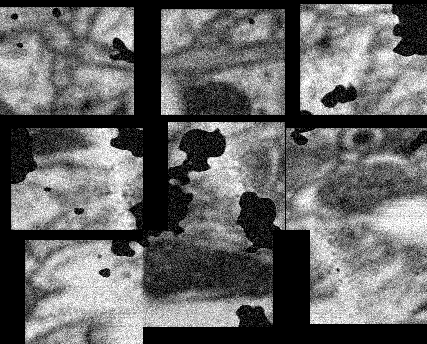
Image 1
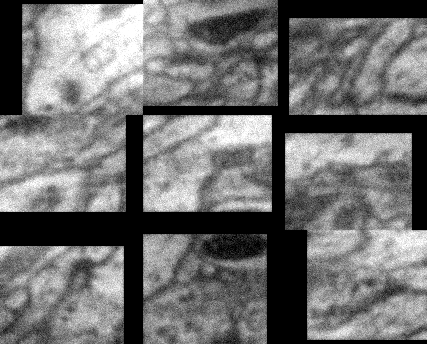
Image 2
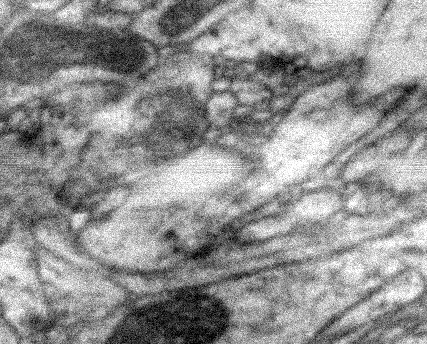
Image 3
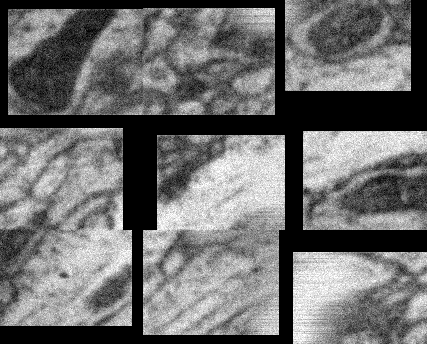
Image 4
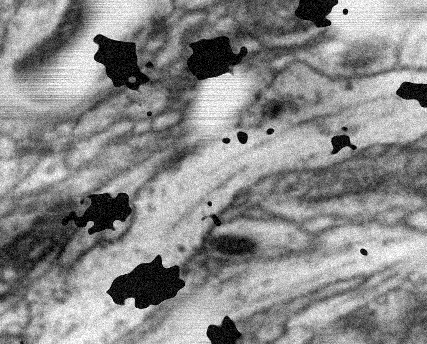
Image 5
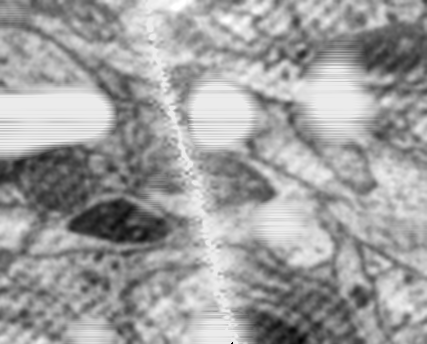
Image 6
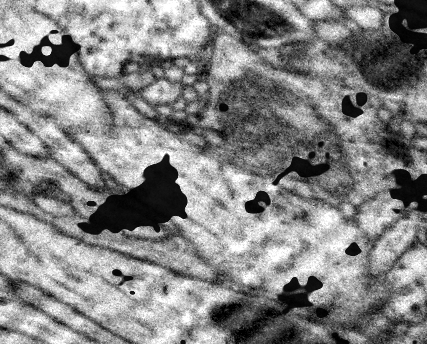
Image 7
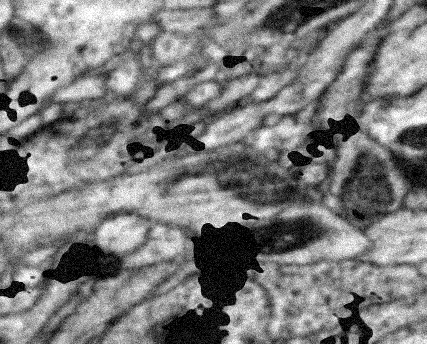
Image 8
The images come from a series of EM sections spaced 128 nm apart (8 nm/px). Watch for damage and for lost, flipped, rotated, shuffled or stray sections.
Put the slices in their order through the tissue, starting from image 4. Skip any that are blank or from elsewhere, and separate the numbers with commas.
4, 5, 2, 8, 6, 1, 3, 7

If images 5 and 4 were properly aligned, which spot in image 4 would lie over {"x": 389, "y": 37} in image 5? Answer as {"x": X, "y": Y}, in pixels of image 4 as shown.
{"x": 372, "y": 12}

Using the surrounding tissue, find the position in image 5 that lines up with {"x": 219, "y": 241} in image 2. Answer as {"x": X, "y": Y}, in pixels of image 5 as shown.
{"x": 237, "y": 237}

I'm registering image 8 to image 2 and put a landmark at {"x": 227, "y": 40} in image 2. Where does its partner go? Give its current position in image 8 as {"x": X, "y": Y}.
{"x": 234, "y": 49}

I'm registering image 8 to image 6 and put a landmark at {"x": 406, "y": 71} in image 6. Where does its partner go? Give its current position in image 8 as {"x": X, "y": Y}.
{"x": 22, "y": 62}

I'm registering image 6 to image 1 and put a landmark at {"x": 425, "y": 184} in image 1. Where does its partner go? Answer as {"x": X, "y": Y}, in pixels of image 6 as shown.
{"x": 148, "y": 152}

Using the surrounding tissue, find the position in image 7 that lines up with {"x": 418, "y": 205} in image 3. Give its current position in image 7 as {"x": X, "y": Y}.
{"x": 8, "y": 205}

